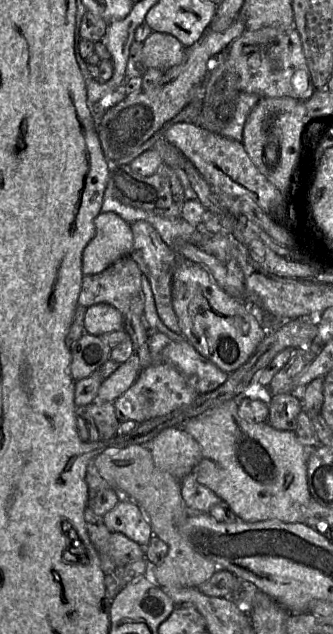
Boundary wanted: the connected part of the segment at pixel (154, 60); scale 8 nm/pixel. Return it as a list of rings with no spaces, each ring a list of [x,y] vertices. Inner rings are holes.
[[[153,32],[143,42],[144,65],[166,72],[183,61],[185,49],[174,36]]]

